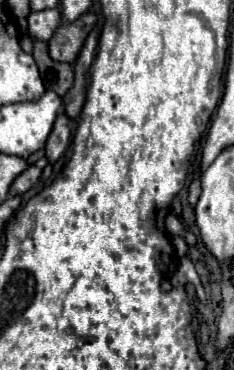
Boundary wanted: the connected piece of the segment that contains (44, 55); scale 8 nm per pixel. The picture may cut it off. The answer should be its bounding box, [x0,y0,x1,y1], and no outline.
[32,42,74,96]

